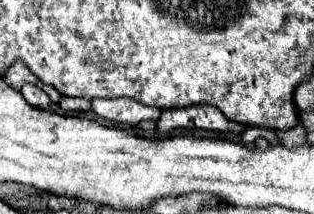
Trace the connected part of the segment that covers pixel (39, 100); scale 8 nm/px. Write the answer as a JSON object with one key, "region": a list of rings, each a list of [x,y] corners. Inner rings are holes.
{"region":[[[25,85],[25,87],[21,89],[21,93],[23,93],[25,101],[27,101],[31,107],[47,109],[47,107],[51,105],[51,99],[49,99],[39,87],[35,87],[35,85]]]}

